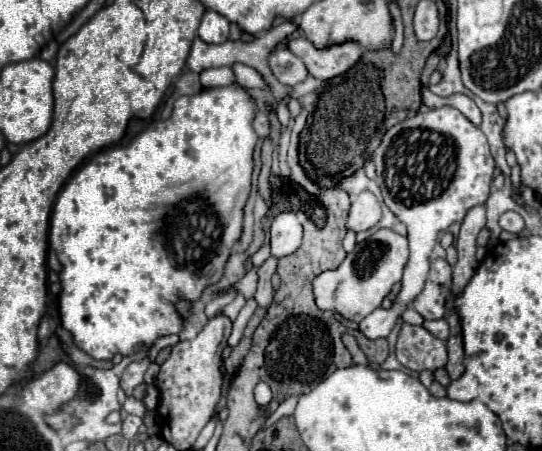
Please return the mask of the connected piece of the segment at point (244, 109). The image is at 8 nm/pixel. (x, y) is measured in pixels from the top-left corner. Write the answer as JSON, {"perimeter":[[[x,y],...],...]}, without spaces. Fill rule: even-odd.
{"perimeter":[[[224,86],[224,88],[206,88],[200,94],[194,96],[180,96],[174,102],[172,116],[164,122],[152,122],[140,136],[136,136],[130,144],[114,146],[108,150],[98,152],[92,156],[82,168],[78,168],[72,178],[66,182],[62,192],[58,194],[58,200],[52,209],[52,224],[50,224],[50,236],[48,242],[56,250],[58,260],[62,264],[60,272],[60,318],[62,326],[72,332],[74,344],[90,354],[96,360],[110,360],[114,354],[128,356],[132,354],[140,344],[152,346],[158,336],[176,334],[182,330],[182,318],[176,314],[174,304],[178,298],[196,300],[200,298],[202,290],[216,282],[222,276],[222,268],[230,256],[232,246],[240,238],[242,230],[242,208],[250,194],[250,176],[252,176],[252,150],[256,146],[258,134],[252,128],[254,118],[254,102],[240,86]]]}

